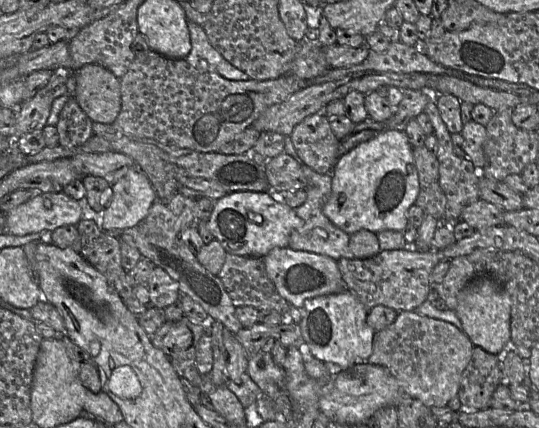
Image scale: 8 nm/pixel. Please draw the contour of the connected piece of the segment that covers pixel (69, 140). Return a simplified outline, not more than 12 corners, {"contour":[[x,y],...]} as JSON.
{"contour":[[70,97],[55,125],[59,145],[83,145],[93,121]]}

